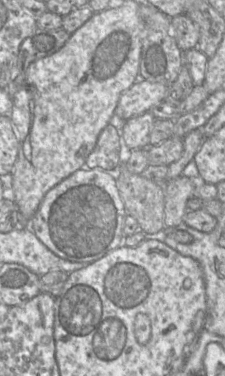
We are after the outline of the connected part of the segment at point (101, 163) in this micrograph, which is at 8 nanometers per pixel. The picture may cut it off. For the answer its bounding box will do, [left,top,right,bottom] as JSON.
[85,124,122,170]

